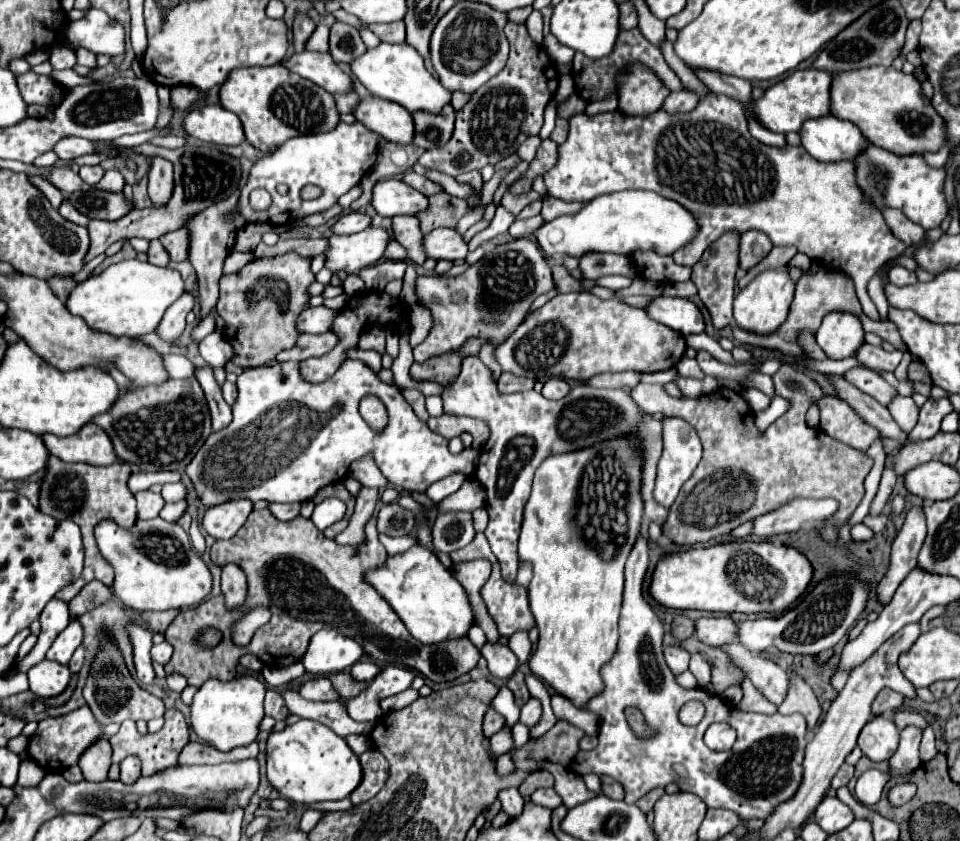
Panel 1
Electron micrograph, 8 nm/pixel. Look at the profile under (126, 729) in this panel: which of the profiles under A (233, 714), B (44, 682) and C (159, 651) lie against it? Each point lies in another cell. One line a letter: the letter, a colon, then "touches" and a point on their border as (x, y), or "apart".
A: touches (189, 725)
B: apart
C: apart

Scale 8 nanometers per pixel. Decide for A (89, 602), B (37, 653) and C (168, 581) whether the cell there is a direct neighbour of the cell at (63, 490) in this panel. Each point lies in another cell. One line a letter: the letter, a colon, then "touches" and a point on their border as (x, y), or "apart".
A: touches (89, 582)
B: touches (61, 600)
C: touches (97, 545)

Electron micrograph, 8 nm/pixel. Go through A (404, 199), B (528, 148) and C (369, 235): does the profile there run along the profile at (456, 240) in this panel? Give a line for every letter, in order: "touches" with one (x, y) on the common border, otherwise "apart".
A: apart
B: apart
C: apart

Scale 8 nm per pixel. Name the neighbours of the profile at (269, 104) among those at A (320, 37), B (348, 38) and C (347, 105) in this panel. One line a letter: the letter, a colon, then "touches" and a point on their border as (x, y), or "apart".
A: apart
B: apart
C: touches (336, 105)

